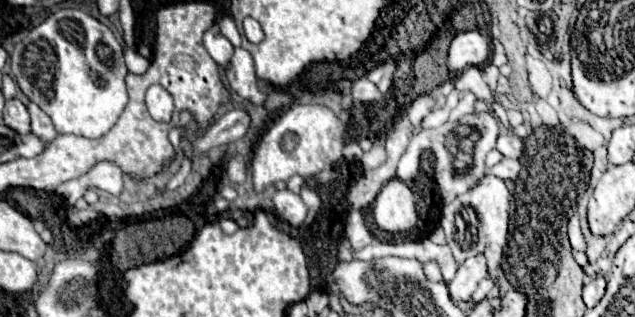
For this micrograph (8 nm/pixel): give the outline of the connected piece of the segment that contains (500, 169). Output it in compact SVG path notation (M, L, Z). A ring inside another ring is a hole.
M504 157L498 165L494 165L490 171L488 171L490 175L496 175L496 177L500 177L500 179L512 179L512 181L516 181L516 177L518 177L518 173L520 173L520 161L518 159L510 159L510 157Z

